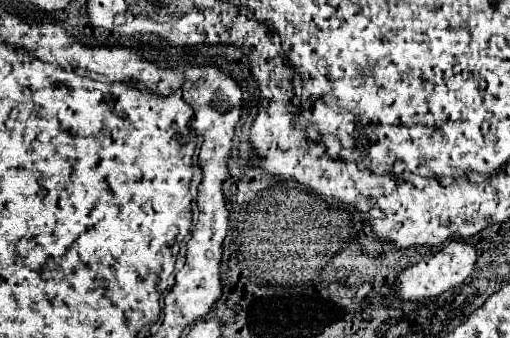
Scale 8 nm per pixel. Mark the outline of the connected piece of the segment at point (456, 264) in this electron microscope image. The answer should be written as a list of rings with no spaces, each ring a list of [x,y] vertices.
[[[452,240],[438,254],[430,256],[428,260],[422,260],[420,264],[414,264],[414,266],[406,268],[398,276],[398,280],[394,282],[394,288],[392,288],[390,294],[396,300],[422,300],[422,298],[438,296],[438,294],[446,292],[448,288],[454,288],[454,286],[462,284],[472,274],[474,264],[476,264],[476,248],[472,244]]]

